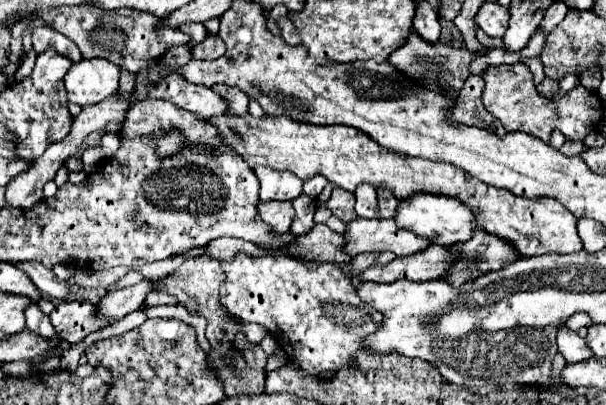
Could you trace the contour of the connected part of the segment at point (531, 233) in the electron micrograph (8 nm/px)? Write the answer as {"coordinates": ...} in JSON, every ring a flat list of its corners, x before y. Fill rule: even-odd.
{"coordinates":[[223,115,213,117,211,123,225,135,225,141,231,143,231,147,249,163,249,167,267,165,273,169,291,171,303,181,321,173,323,177,327,177,329,181,333,181,349,193,355,193,357,185,361,183,371,183,373,187,387,185,397,199,409,197,417,191,455,197,473,211,475,223,483,231,515,243,519,253,525,257,543,253,575,253,583,249,583,243,577,235,577,219,557,199,519,197,513,195,509,189,499,189,483,181,475,181,475,177,463,173,461,169,455,169,455,165,451,163,433,163,427,159,399,155,391,149,381,147,367,133,355,127,307,125,273,115,267,115,263,119,255,119,251,115],[235,133,241,135,241,141,235,137]]}

